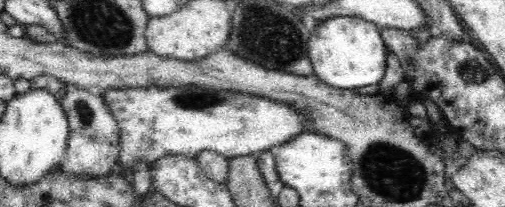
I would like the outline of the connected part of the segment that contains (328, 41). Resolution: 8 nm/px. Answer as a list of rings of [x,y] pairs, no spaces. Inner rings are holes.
[[[359,16],[330,17],[316,26],[308,40],[314,74],[335,88],[355,89],[378,84],[385,74],[387,52],[381,29]]]

